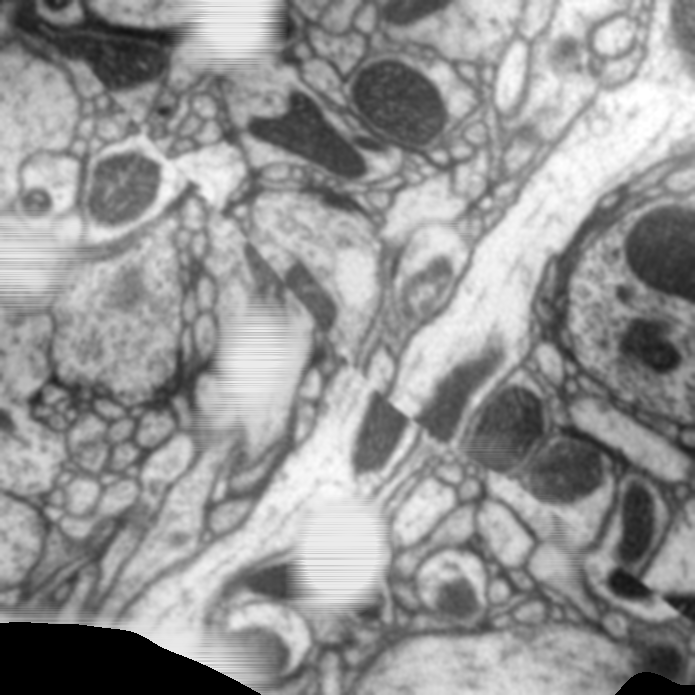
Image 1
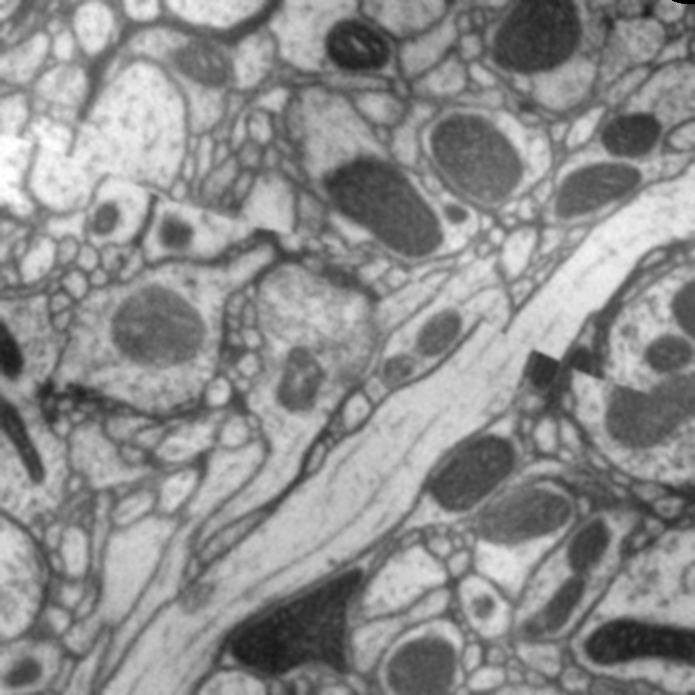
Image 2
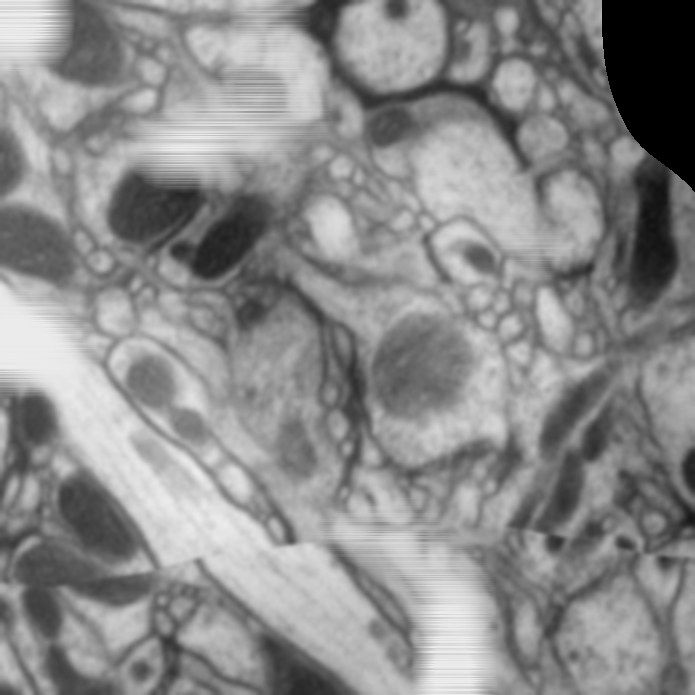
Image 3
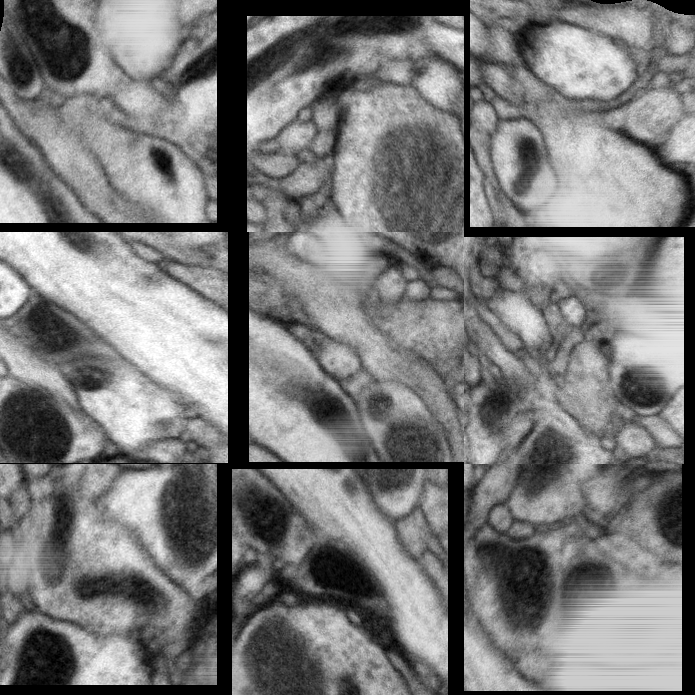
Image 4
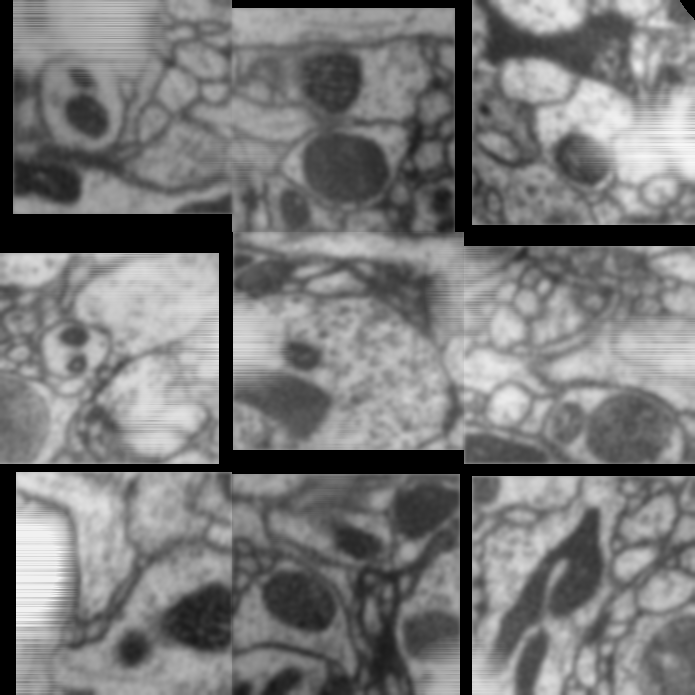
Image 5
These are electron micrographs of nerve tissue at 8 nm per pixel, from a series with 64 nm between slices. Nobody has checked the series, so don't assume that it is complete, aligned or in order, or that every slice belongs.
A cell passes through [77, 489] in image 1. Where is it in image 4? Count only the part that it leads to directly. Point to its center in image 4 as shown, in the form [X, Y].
[141, 96]

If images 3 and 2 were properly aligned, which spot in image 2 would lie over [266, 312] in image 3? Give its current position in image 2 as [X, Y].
[314, 280]

